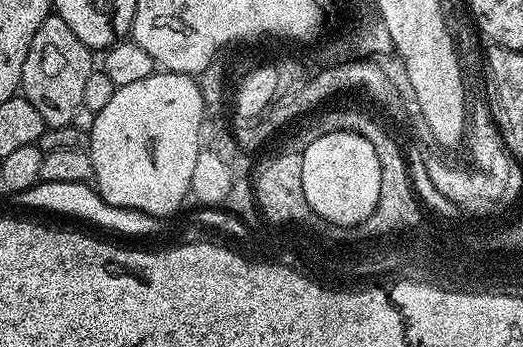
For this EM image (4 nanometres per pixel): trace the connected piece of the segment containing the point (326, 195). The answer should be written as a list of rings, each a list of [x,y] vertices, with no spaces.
[[[356,132],[326,134],[302,148],[302,190],[306,202],[332,224],[361,224],[375,210],[382,170],[374,146]]]

